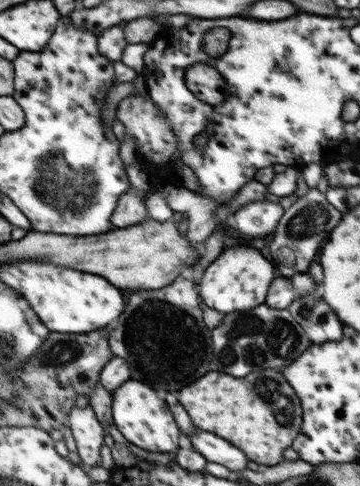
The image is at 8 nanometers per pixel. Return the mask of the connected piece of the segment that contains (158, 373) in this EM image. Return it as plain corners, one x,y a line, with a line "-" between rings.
182,276
167,287
133,293
127,301
127,309
119,315
109,333
111,352
129,364
131,378
167,393
189,387
209,371
213,359
211,341
211,329
201,317
195,283

